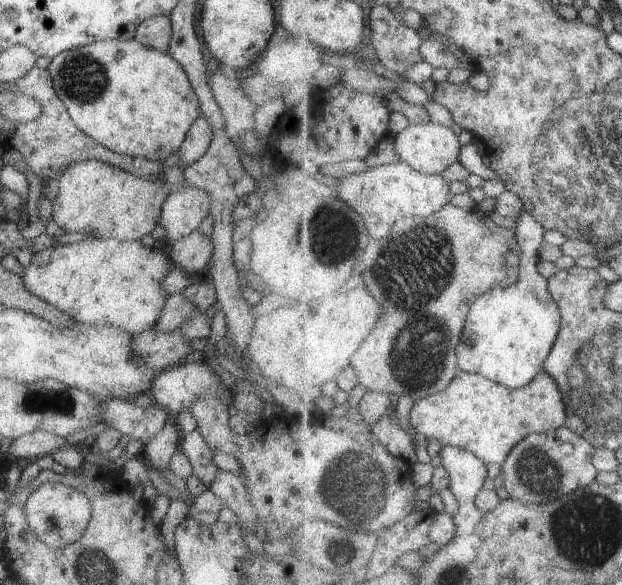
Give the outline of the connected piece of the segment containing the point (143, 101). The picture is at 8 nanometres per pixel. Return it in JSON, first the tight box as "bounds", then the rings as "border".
{"bounds":[48,38,202,163],"border":[[[135,38],[130,40],[116,40],[108,39],[103,41],[96,41],[95,43],[76,47],[54,56],[50,66],[48,67],[50,74],[53,75],[53,83],[55,83],[55,93],[59,96],[59,99],[63,101],[67,108],[67,113],[71,116],[71,119],[77,124],[77,127],[81,129],[83,133],[86,133],[89,137],[92,137],[98,144],[104,145],[107,149],[133,157],[146,157],[148,160],[164,163],[165,159],[171,154],[177,154],[178,149],[181,147],[183,141],[185,141],[187,132],[193,123],[193,120],[202,113],[200,108],[200,101],[195,95],[191,82],[185,70],[165,51],[159,51],[155,48],[147,47]]]}

